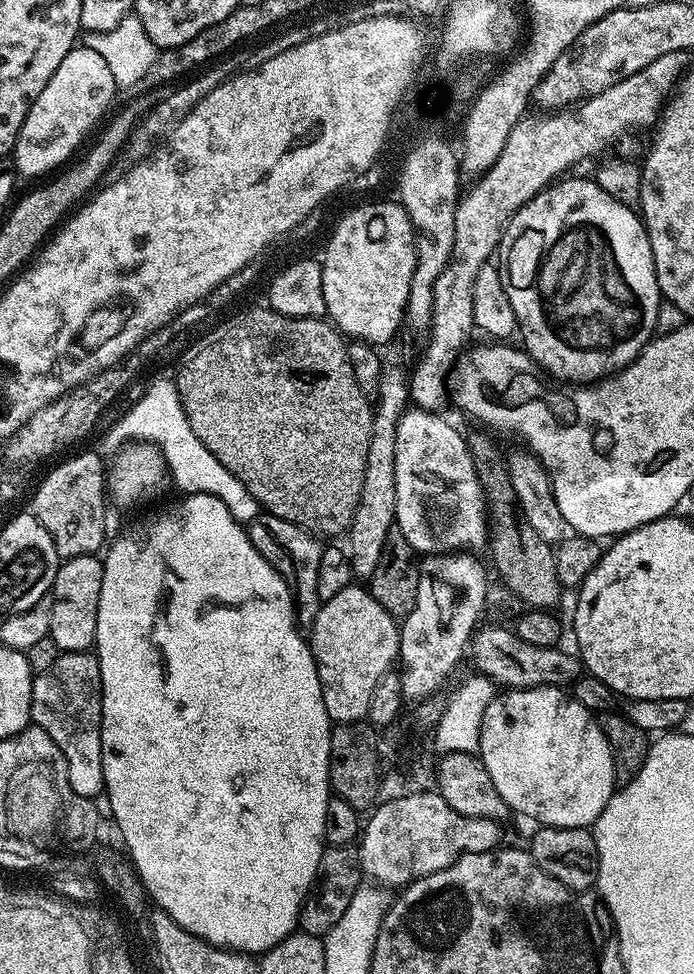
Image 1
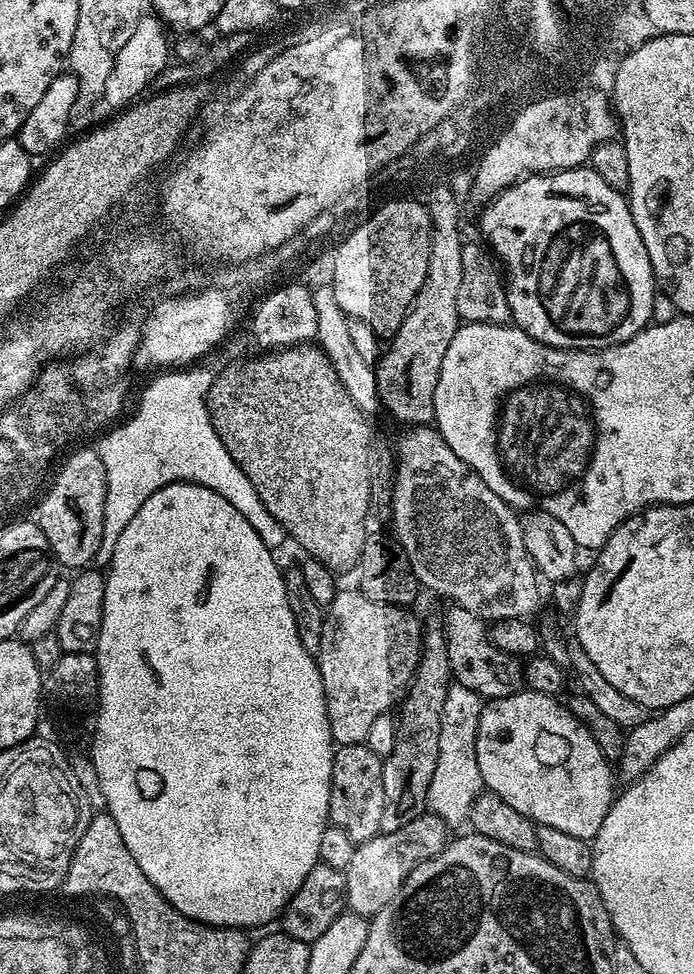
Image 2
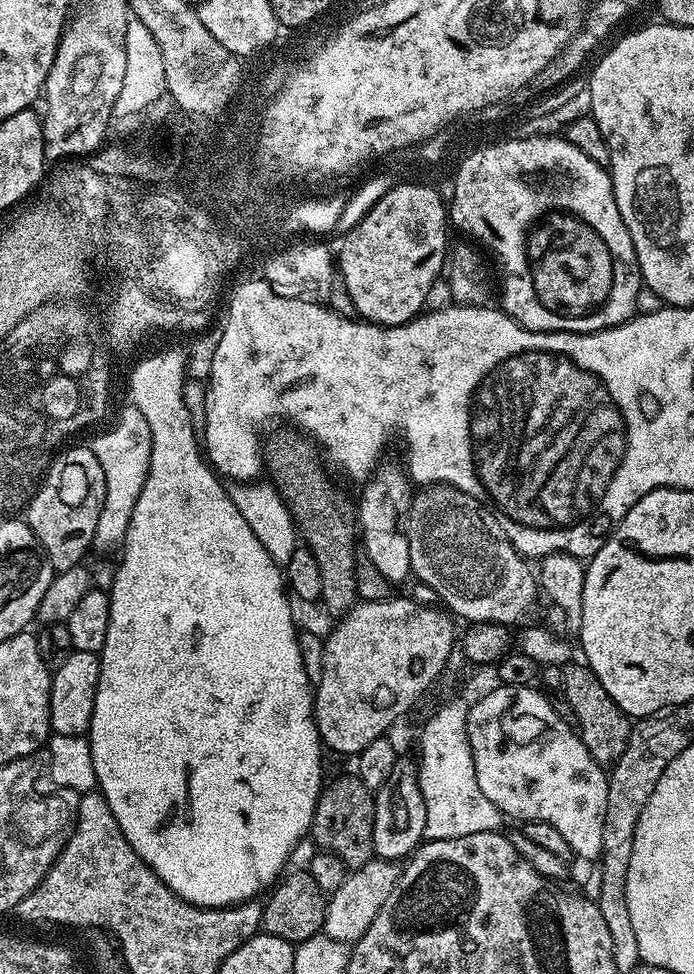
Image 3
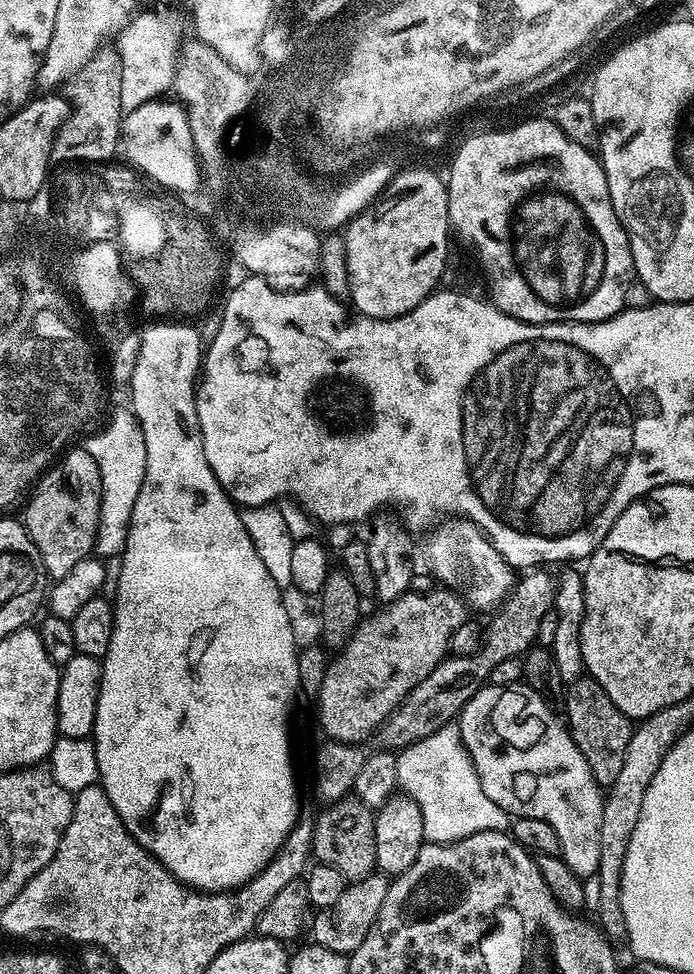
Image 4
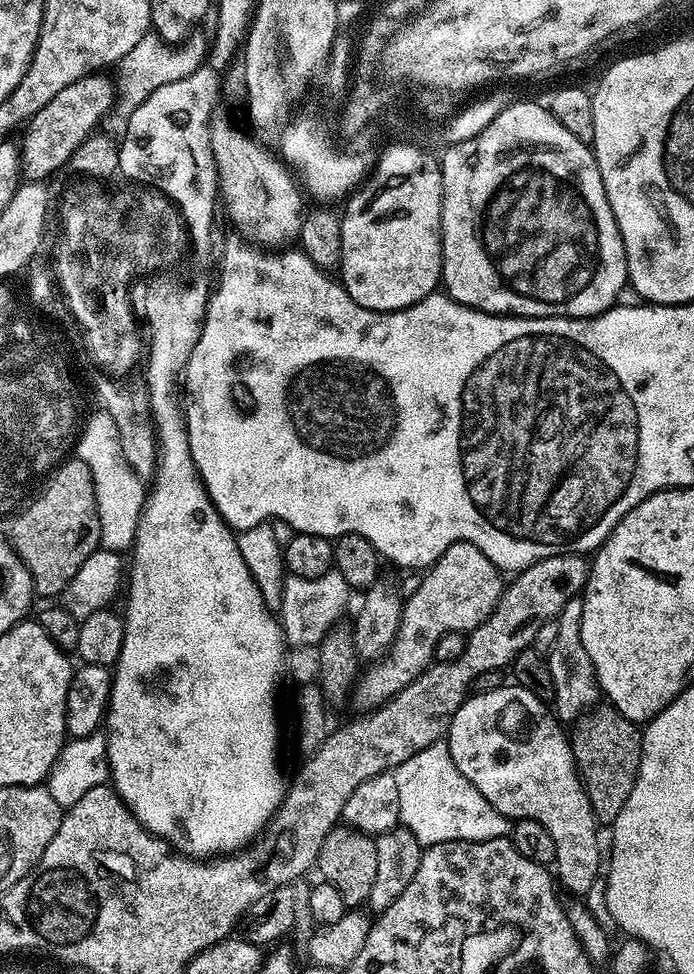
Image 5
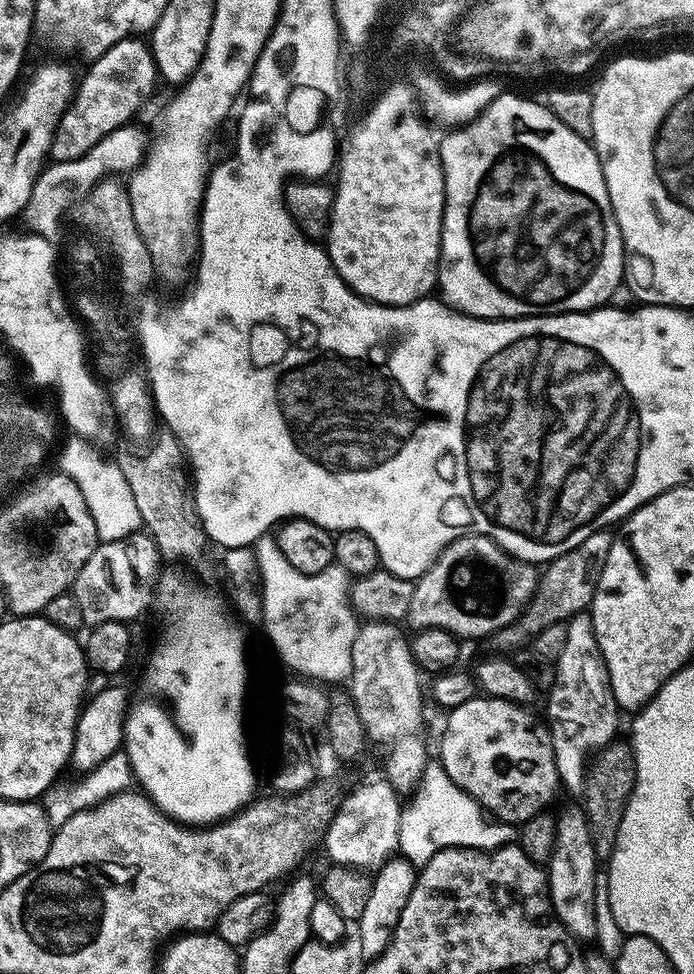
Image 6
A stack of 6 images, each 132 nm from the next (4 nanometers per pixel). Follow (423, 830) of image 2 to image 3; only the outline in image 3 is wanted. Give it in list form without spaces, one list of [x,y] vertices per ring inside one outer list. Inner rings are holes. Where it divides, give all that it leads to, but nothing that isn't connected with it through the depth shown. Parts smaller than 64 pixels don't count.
[[[379,858],[370,859],[362,867],[351,869],[342,884],[328,896],[323,935],[349,946],[360,940],[362,934],[370,930],[370,922],[374,922],[378,910],[382,910],[386,898],[390,898],[390,890],[394,890],[401,871],[397,861]]]

